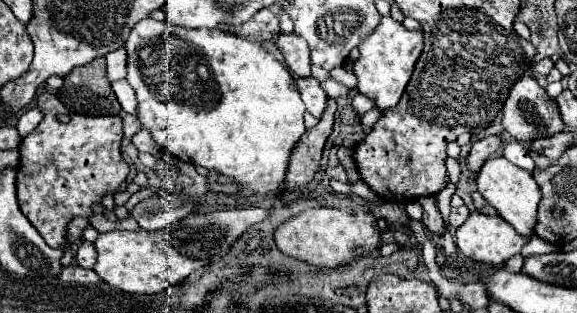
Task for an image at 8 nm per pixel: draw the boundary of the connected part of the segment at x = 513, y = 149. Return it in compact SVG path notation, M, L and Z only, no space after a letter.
M509 142L509 144L505 144L503 156L505 156L509 162L513 162L515 166L519 166L519 168L523 168L523 170L527 170L527 172L533 174L535 162L533 162L529 150L527 150L521 142Z

